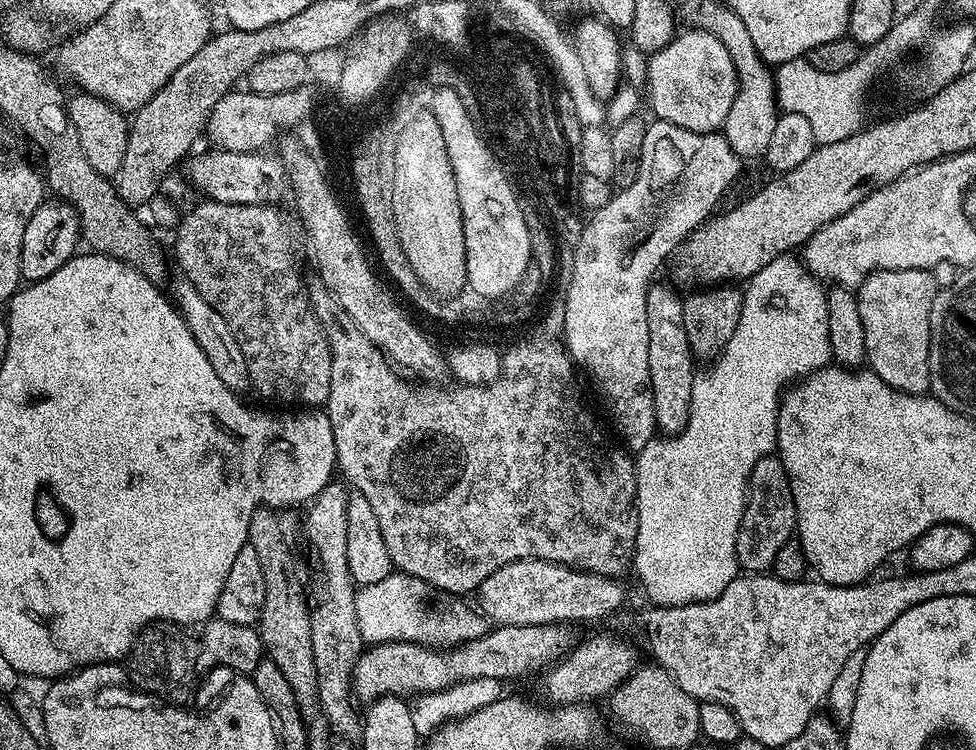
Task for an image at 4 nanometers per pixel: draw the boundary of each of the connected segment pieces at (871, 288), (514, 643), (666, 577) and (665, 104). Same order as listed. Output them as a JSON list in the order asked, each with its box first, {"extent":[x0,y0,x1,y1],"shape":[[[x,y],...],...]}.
[{"extent":[854,268,938,396],"shape":[[[879,268],[878,271],[865,277],[854,292],[858,302],[858,314],[862,318],[867,367],[894,390],[909,392],[911,396],[918,396],[929,391],[930,310],[938,291],[938,283],[936,284],[932,275],[933,273],[926,268],[907,268],[906,270]]]},{"extent":[351,623,572,702],"shape":[[[563,623],[493,627],[477,640],[468,640],[459,646],[441,650],[436,646],[411,644],[405,640],[390,640],[365,647],[352,668],[351,691],[357,701],[371,702],[383,696],[415,698],[425,692],[441,692],[451,684],[474,678],[490,678],[507,682],[515,676],[528,676],[531,672],[543,673],[559,665],[572,651],[571,627]]]},{"extent":[634,254,833,608],"shape":[[[785,254],[772,260],[762,270],[758,270],[747,281],[740,301],[740,317],[738,326],[730,338],[724,351],[716,357],[711,365],[712,373],[700,372],[692,383],[692,405],[686,426],[671,438],[653,438],[651,442],[635,453],[636,466],[636,513],[638,514],[638,534],[636,535],[636,555],[634,557],[634,572],[640,575],[640,584],[646,595],[656,606],[673,608],[679,604],[701,604],[703,600],[713,600],[730,586],[730,582],[738,575],[736,562],[736,535],[742,522],[744,501],[748,498],[748,476],[754,470],[758,458],[769,455],[776,446],[776,415],[780,409],[782,393],[790,382],[799,381],[819,368],[825,367],[833,359],[830,346],[830,314],[828,313],[828,297],[815,276],[804,267],[799,259],[791,260],[791,255]]]},{"extent":[647,26,736,133],"shape":[[[692,26],[689,32],[676,34],[664,48],[658,49],[647,57],[648,100],[652,103],[652,112],[657,121],[673,124],[691,132],[719,133],[726,122],[726,114],[730,114],[730,106],[734,106],[736,97],[736,71],[730,58],[730,50],[722,46],[722,42],[714,34],[704,31],[699,26]]]}]

